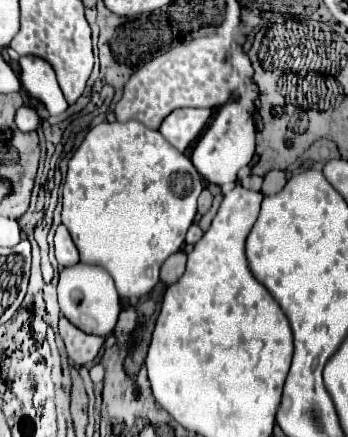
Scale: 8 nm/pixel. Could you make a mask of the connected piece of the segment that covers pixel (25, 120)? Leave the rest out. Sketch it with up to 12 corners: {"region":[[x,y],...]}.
{"region":[[22,104],[16,110],[16,126],[22,132],[38,130],[42,118]]}

